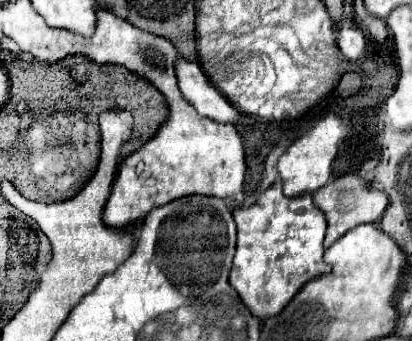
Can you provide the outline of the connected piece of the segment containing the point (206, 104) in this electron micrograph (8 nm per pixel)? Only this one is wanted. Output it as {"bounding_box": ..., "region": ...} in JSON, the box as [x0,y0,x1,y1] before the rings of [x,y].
{"bounding_box":[176,58,242,124],"region":[[[178,58],[176,76],[184,98],[190,100],[190,104],[202,116],[218,122],[230,122],[230,124],[238,122],[242,114],[222,96],[222,92],[214,88],[214,84],[210,84],[200,62],[188,62]]]}

